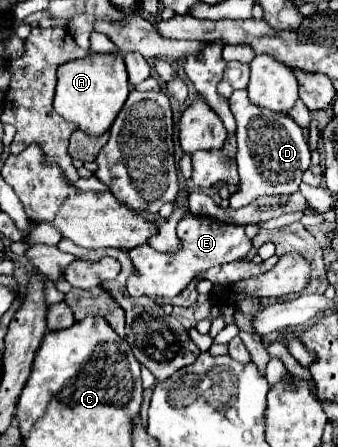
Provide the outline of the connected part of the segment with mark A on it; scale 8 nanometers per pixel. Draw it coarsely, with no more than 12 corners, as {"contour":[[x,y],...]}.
{"contour":[[120,52],[58,68],[54,110],[104,134],[130,82]]}

